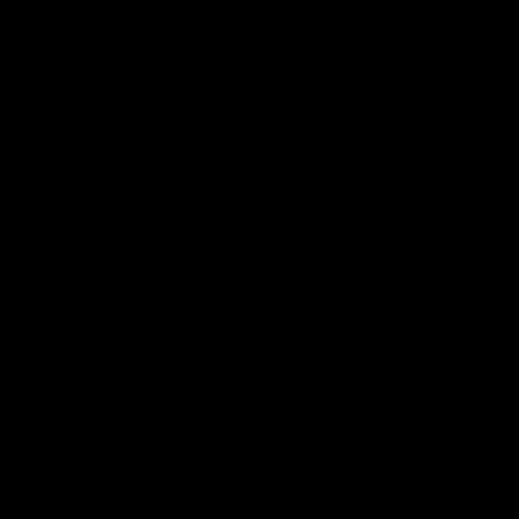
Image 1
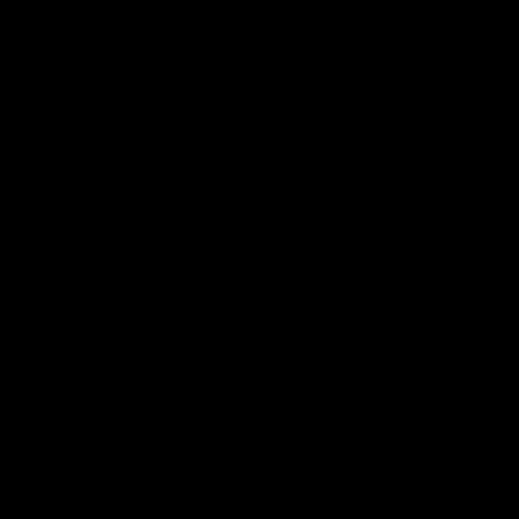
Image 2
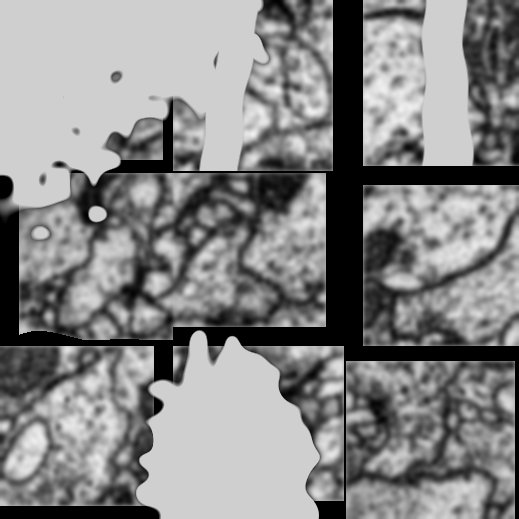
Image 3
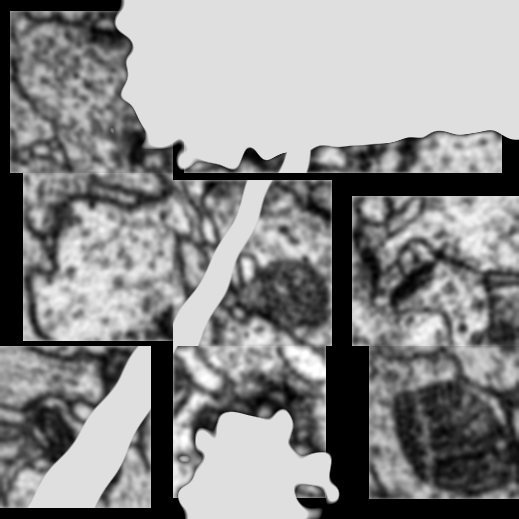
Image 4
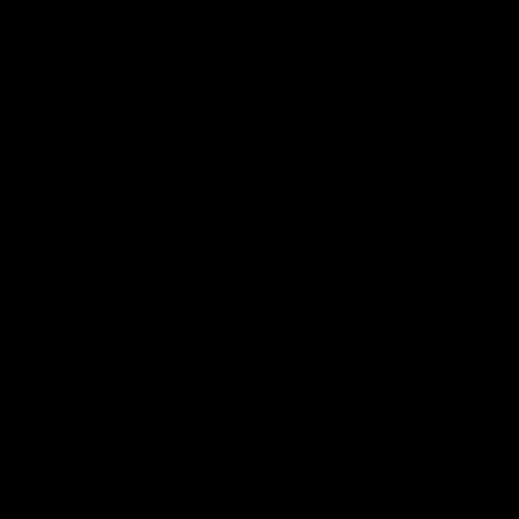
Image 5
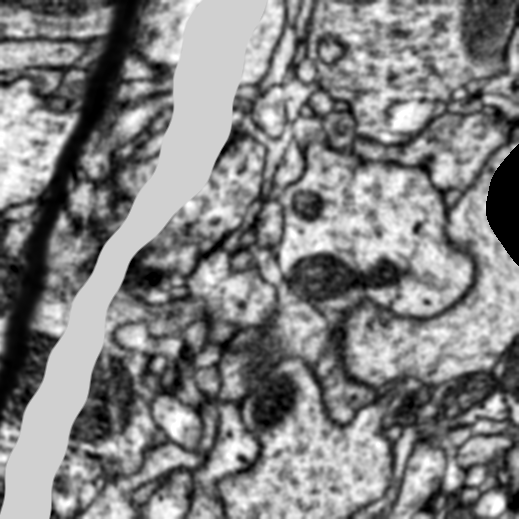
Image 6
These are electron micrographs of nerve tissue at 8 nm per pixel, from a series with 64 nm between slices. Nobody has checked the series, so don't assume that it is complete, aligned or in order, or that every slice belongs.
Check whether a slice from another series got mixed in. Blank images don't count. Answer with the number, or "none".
none

